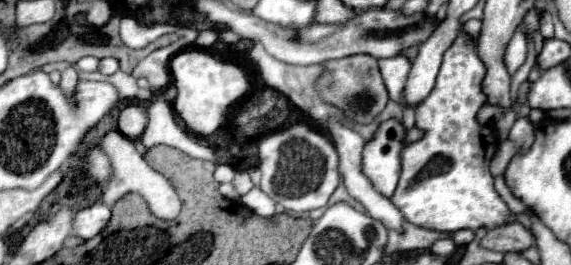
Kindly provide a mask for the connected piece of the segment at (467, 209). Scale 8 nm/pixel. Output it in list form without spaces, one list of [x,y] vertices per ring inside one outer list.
[[[453,43],[445,55],[431,95],[423,107],[415,109],[417,127],[423,129],[423,139],[405,145],[401,151],[401,177],[391,197],[391,203],[403,217],[425,229],[453,233],[459,229],[477,231],[481,227],[495,229],[513,221],[521,221],[529,229],[531,221],[523,213],[513,213],[499,197],[489,171],[489,149],[497,147],[497,137],[489,125],[481,125],[477,115],[487,105],[483,79],[485,63],[467,43]]]

